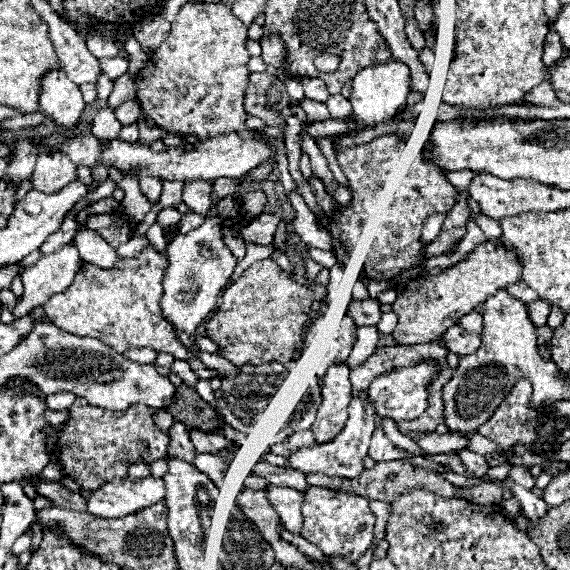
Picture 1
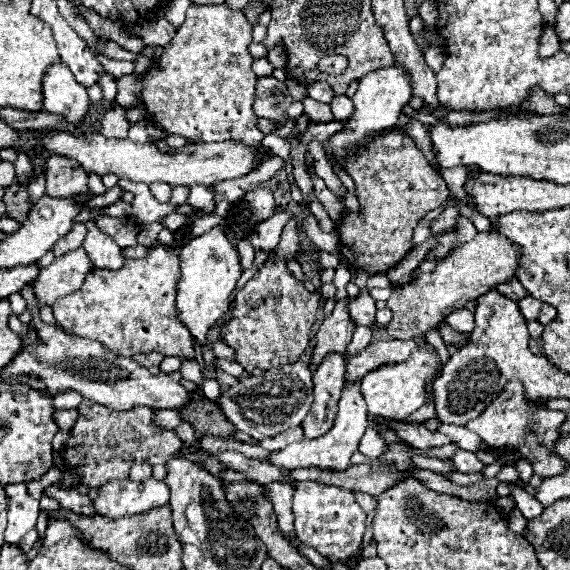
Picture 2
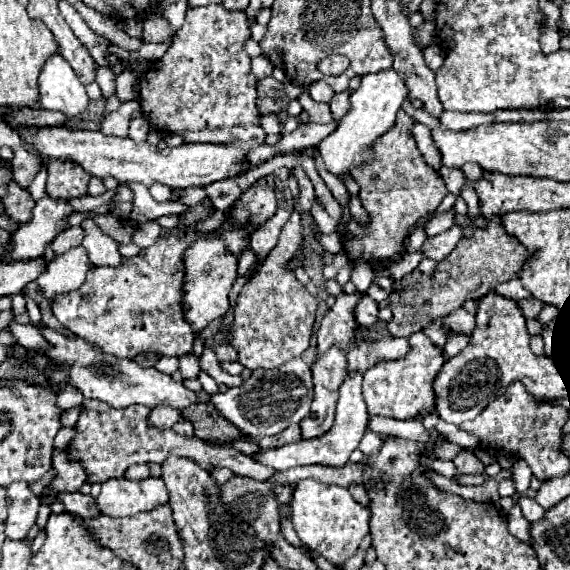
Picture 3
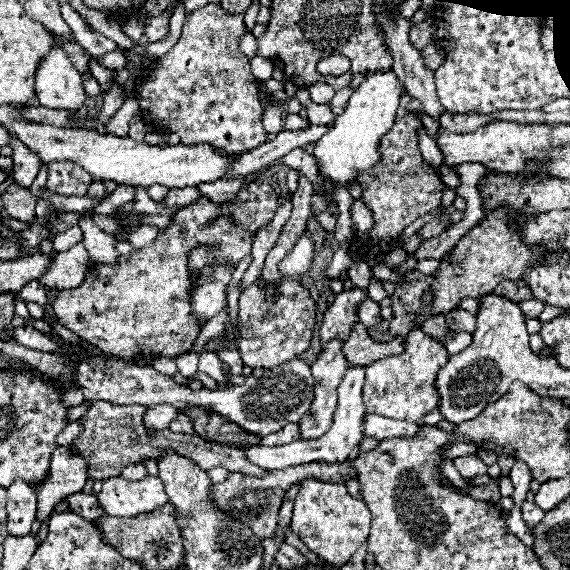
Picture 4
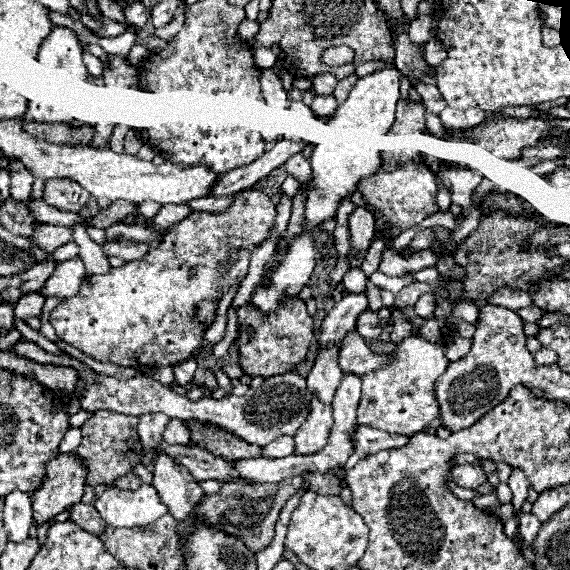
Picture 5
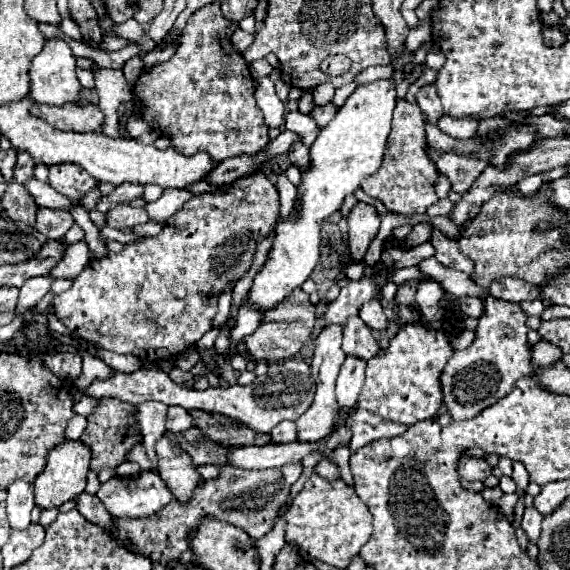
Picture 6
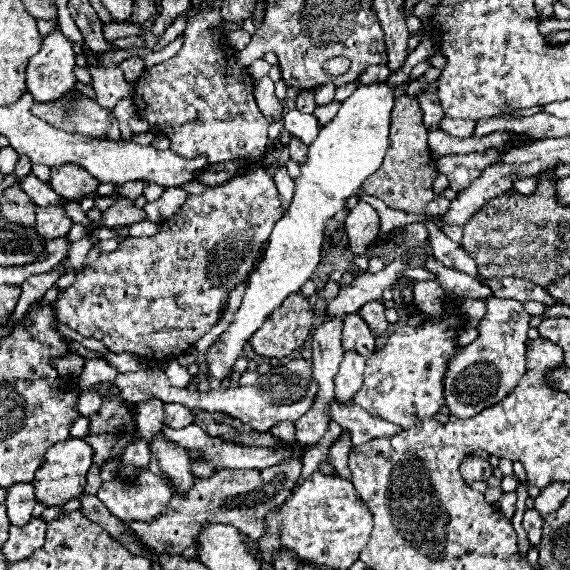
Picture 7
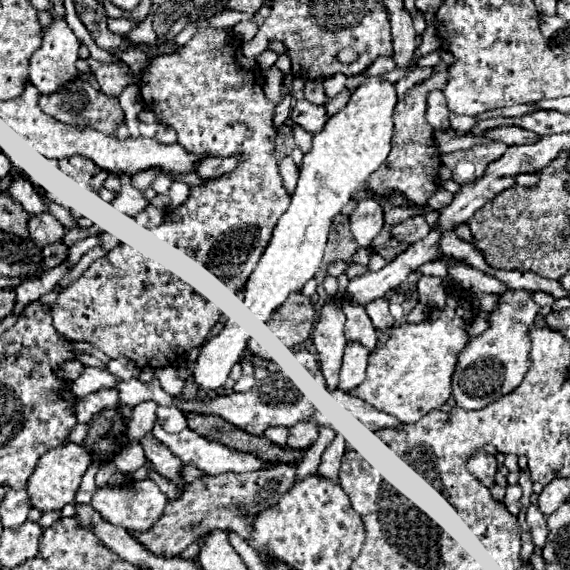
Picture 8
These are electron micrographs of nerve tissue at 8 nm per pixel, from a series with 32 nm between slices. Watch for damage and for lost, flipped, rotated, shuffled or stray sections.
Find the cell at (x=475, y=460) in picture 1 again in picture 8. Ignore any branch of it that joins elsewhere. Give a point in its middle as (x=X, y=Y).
(x=481, y=465)

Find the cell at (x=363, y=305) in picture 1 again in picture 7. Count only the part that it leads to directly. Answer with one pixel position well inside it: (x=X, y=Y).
(x=374, y=314)

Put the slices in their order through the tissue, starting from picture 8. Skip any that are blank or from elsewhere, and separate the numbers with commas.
8, 7, 6, 5, 4, 3, 2, 1

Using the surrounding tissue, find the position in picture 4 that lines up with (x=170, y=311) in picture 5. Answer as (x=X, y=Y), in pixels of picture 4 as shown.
(x=173, y=299)

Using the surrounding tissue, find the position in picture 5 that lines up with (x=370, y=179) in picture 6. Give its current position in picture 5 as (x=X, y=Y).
(x=369, y=184)

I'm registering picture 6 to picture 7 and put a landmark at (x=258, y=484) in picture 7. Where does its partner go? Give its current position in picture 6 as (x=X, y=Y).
(x=258, y=484)

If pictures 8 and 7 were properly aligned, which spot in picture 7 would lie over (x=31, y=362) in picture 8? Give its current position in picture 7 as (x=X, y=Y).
(x=36, y=356)

